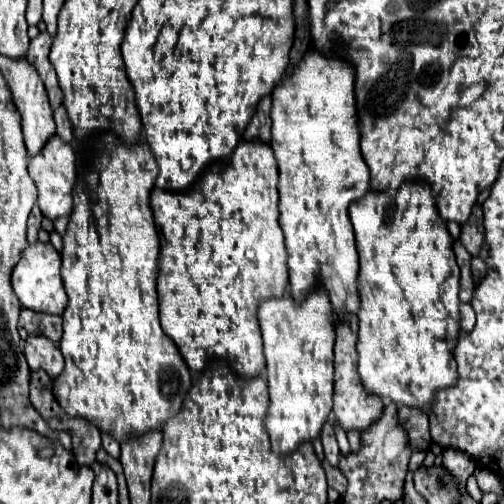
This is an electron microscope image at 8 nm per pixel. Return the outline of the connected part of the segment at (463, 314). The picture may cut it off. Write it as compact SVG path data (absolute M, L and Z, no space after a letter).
M460 304L460 328L464 332L470 332L474 328L474 322L476 322L476 316L474 316L474 310L470 304Z

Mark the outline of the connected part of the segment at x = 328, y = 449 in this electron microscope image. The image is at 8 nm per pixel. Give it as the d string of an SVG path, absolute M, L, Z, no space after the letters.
M326 422L326 424L324 424L320 438L322 438L322 446L324 446L326 460L328 460L332 466L338 466L338 456L340 456L340 450L338 450L336 436L334 436L334 430L332 430L332 424L330 424L330 422Z

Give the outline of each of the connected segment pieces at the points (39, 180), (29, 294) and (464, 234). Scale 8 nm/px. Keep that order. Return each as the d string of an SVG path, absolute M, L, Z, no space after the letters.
M54 134L46 142L46 148L42 148L42 152L38 156L30 156L28 172L38 186L38 206L42 210L42 214L48 216L50 220L56 220L60 216L70 216L72 188L76 182L76 152L74 152L74 148L68 142L64 142L58 134Z
M34 242L22 250L20 262L16 264L16 268L12 272L12 288L24 308L30 308L36 312L48 312L48 314L64 312L64 308L68 304L68 296L66 296L62 280L60 280L60 254L56 252L56 248L50 242L48 244Z
M476 204L472 208L472 214L470 214L470 222L466 222L462 226L462 232L460 232L460 242L464 244L464 248L472 254L472 256L478 256L480 252L480 246L484 242L484 226L482 226L482 206Z

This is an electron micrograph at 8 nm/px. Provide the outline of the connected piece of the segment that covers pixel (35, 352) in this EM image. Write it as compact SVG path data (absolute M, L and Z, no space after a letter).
M28 336L24 346L24 356L32 370L46 370L50 378L56 378L64 370L64 356L54 342L44 336Z

